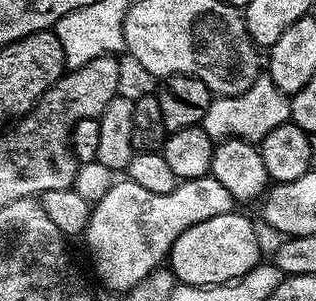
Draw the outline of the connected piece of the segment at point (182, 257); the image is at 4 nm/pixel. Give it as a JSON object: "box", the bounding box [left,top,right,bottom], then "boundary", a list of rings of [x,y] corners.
{"box":[169,211,260,285],"boundary":[[[240,211],[205,219],[189,231],[181,231],[169,254],[169,268],[176,282],[184,285],[224,285],[260,264],[259,237],[255,225]]]}

